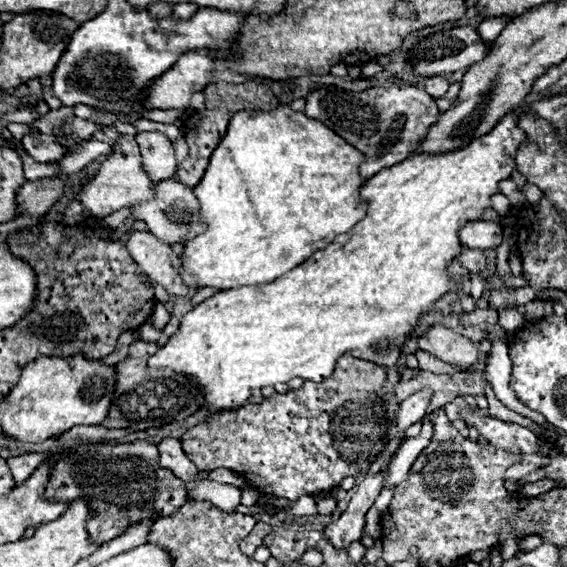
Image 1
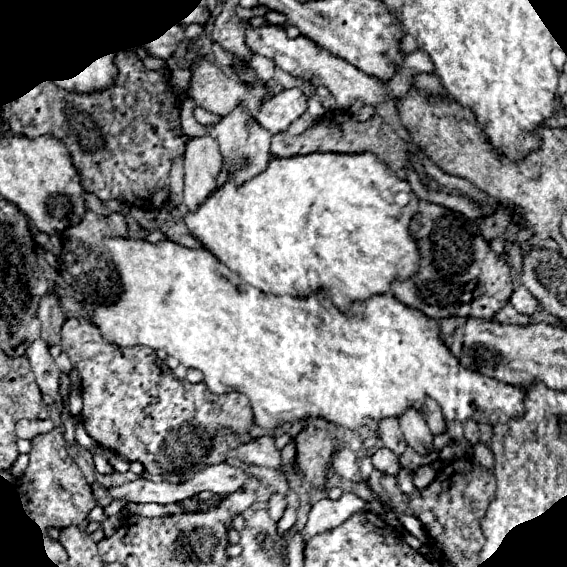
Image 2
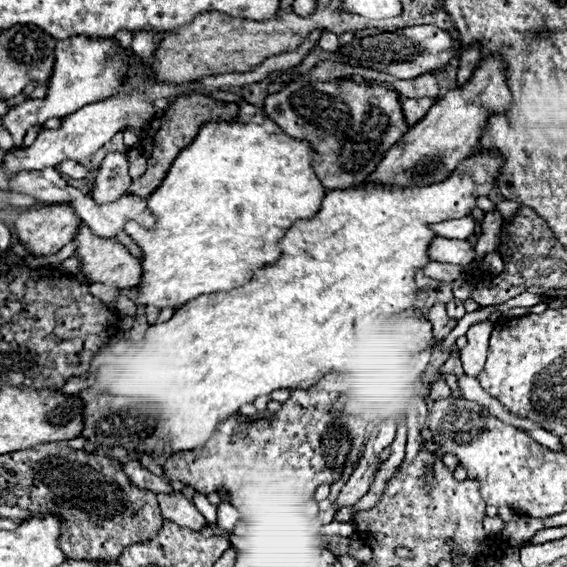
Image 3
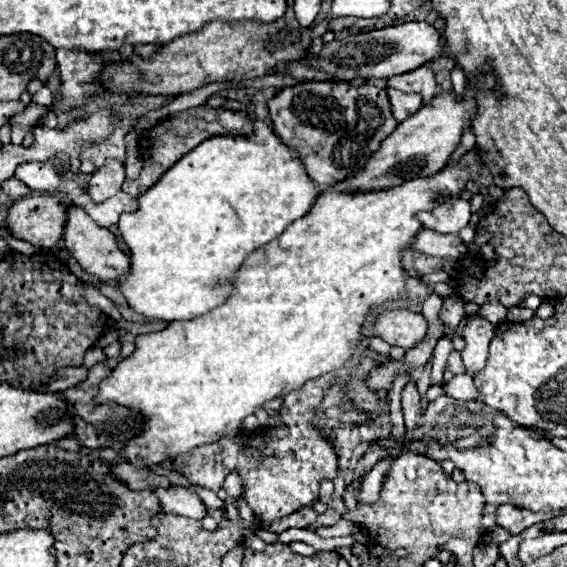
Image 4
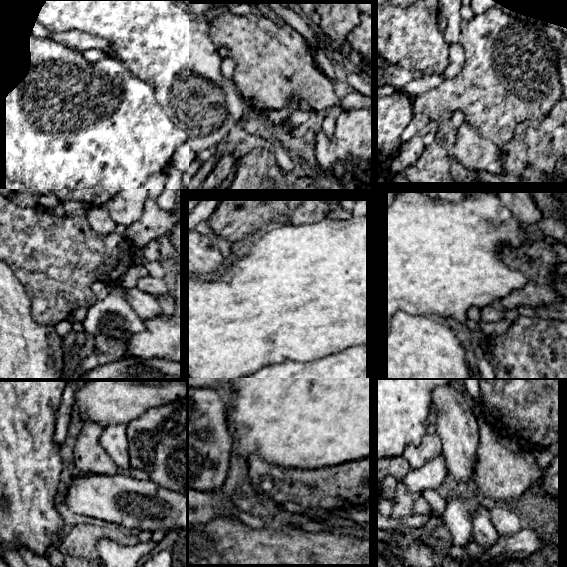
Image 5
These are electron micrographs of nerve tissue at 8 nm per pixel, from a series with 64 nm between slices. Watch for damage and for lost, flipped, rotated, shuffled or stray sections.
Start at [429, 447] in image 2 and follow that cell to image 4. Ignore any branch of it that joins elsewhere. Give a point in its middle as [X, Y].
[429, 243]

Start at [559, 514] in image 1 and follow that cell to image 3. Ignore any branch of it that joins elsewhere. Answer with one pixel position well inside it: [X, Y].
[425, 509]

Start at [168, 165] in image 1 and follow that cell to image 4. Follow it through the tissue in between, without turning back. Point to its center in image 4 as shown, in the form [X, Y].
[107, 181]

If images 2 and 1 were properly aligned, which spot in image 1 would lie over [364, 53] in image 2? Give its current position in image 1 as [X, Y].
[137, 62]

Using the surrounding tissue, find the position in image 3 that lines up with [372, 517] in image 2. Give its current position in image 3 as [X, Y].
[501, 326]

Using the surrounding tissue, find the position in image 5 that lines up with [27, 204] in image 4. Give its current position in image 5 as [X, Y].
[497, 494]

